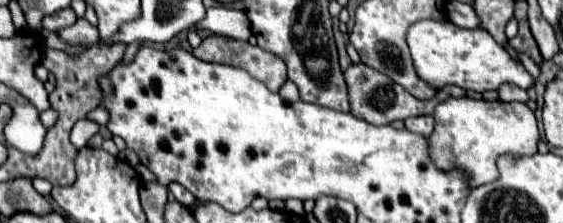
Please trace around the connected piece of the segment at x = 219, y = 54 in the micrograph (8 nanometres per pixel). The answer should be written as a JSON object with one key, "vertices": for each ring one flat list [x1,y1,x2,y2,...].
{"vertices":[[209,35,201,41,197,49,193,49,193,55,201,61,245,69,255,79,263,81,273,93,279,91,279,87,287,81,287,67,283,65,283,61,277,55,267,53,257,45,251,45,249,41]]}

